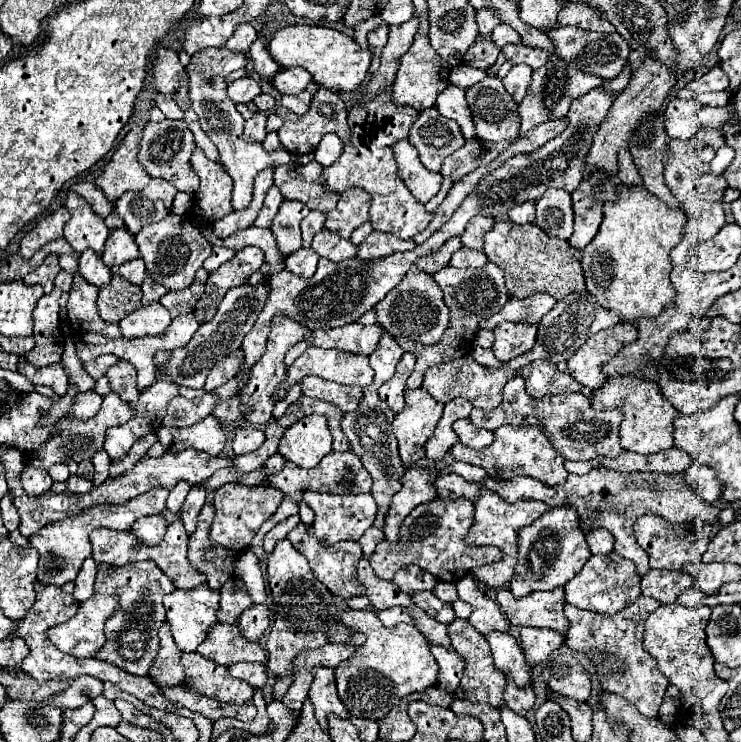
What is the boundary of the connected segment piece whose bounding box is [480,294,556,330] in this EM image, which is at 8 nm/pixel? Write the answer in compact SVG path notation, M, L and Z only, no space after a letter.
M536 294L536 296L528 296L524 300L518 298L510 298L504 308L498 314L492 314L490 318L480 322L480 328L484 330L494 330L500 322L510 320L510 322L528 322L528 324L536 324L546 312L550 312L554 308L556 300L548 294Z

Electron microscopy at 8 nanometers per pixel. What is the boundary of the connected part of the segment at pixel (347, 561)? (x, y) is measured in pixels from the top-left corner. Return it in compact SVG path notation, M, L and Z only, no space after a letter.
M298 524L290 534L288 540L292 542L292 546L306 556L316 580L320 580L334 596L340 598L354 598L354 596L362 596L364 588L360 586L360 582L356 580L356 564L362 558L362 546L358 542L340 542L334 546L322 546L316 536L312 534L312 528L308 524Z

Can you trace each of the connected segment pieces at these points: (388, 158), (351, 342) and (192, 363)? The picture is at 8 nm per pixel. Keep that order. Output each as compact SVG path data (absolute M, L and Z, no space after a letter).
M392 86L380 92L376 100L362 100L354 104L354 108L348 114L348 126L354 138L350 138L350 142L344 144L342 156L322 174L322 184L328 192L342 192L352 186L362 186L366 192L370 192L372 228L380 232L390 232L406 240L424 230L432 220L432 214L426 212L426 208L408 192L404 182L396 176L396 160L392 152L392 144L398 138L408 138L410 126L416 120L416 116L418 112L414 108L398 106L392 102Z
M352 322L352 324L340 326L340 328L314 330L314 336L310 340L302 340L300 344L292 346L286 352L284 364L290 366L310 346L336 348L336 350L344 350L344 352L352 352L352 354L370 356L378 348L378 342L380 342L380 336L382 334L384 334L384 330L378 324L364 326L360 322Z
M262 278L256 286L242 284L242 286L230 288L224 296L224 300L220 302L216 316L210 322L202 324L184 348L178 348L172 352L172 356L168 360L168 370L166 370L166 374L172 376L172 382L176 382L180 386L188 386L188 388L202 388L212 366L242 346L244 336L252 330L266 300L268 300L268 280L266 278Z

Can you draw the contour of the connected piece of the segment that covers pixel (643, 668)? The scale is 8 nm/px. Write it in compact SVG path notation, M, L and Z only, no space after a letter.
M640 596L634 604L630 604L628 608L624 608L622 612L614 614L614 616L604 616L598 612L588 612L588 610L580 610L576 606L566 604L564 612L566 618L570 620L570 630L566 634L566 646L590 656L598 656L602 654L612 654L614 658L622 660L620 672L610 672L610 680L608 676L602 676L602 688L606 692L616 692L620 696L624 696L626 700L630 700L640 714L648 716L648 718L656 718L658 716L658 708L662 704L664 692L668 688L668 680L666 676L658 670L656 660L642 648L642 632L644 632L644 620L648 618L648 614L652 614L656 608L660 608L658 600L652 600L648 596Z

